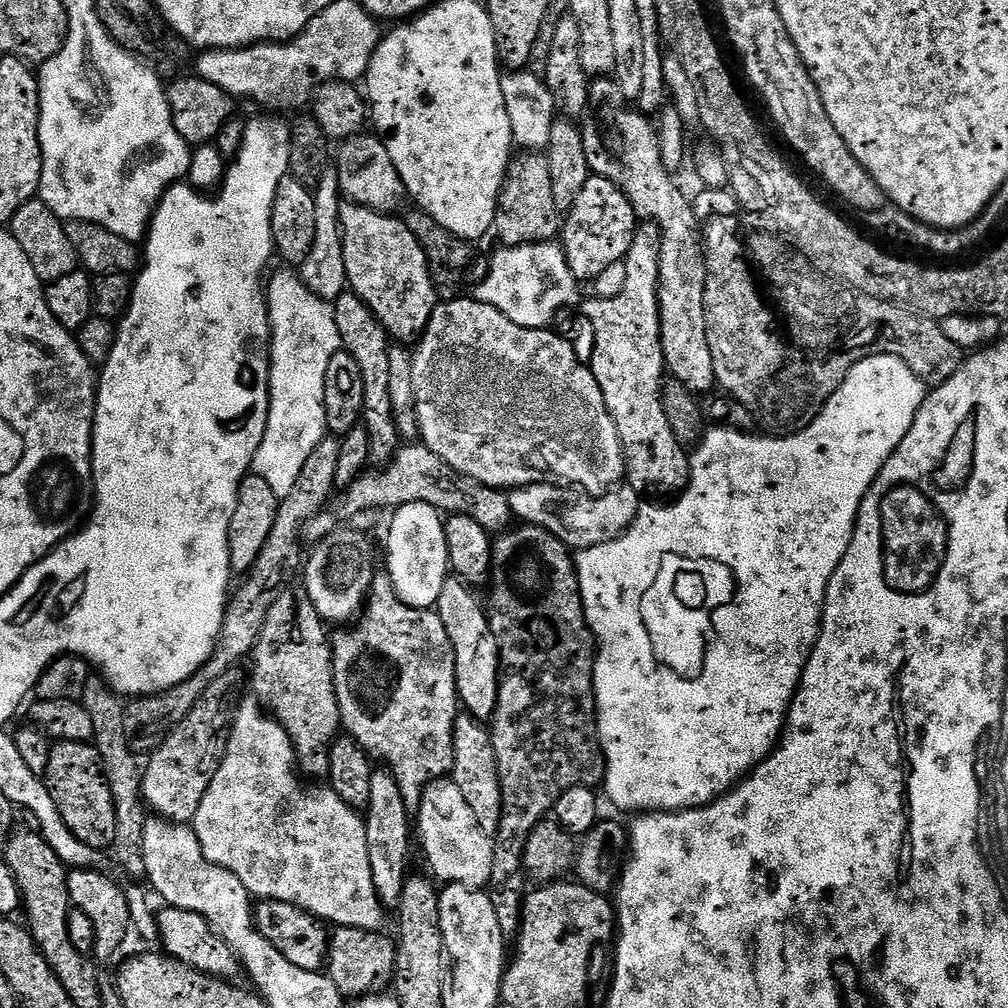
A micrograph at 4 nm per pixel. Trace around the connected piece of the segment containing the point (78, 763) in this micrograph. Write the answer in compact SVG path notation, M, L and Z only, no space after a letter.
M64 741L53 743L49 754L46 785L62 820L74 838L86 846L108 850L115 842L115 804L110 786L100 767L99 754L91 743Z

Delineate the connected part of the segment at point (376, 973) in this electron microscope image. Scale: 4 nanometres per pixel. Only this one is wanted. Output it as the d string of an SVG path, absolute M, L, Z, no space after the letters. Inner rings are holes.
M361 928L331 929L328 937L328 963L326 975L331 979L344 998L359 998L380 994L393 983L396 975L397 941L383 936L383 931L367 932Z

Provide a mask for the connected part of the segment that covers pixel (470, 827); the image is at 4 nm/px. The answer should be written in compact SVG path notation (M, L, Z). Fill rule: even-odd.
M455 782L429 784L420 799L418 815L418 842L424 846L424 856L432 867L431 875L437 881L444 880L445 885L464 884L467 888L483 889L492 879L493 841L478 826L474 810L466 806L466 798L462 798L462 790L458 790Z

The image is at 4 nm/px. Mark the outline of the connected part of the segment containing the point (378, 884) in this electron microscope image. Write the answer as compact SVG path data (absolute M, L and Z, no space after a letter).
M376 770L370 782L370 802L366 809L368 849L370 850L370 872L374 878L376 893L385 909L399 909L404 882L410 875L408 869L408 847L414 844L414 832L408 829L410 809L404 804L396 780L391 771Z

